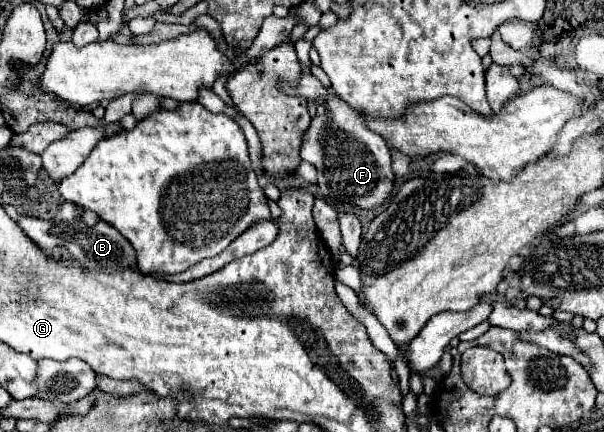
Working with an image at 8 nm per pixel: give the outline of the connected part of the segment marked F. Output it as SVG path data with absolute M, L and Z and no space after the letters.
M331 98L323 114L317 114L305 132L301 158L317 168L321 194L333 202L345 202L361 210L381 206L393 192L395 174L391 168L391 150L387 142L363 126L363 116L341 98Z

